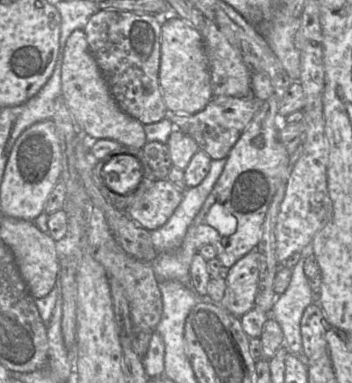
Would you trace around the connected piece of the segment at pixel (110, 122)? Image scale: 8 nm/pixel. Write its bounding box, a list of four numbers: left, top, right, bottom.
[61,29,146,149]

